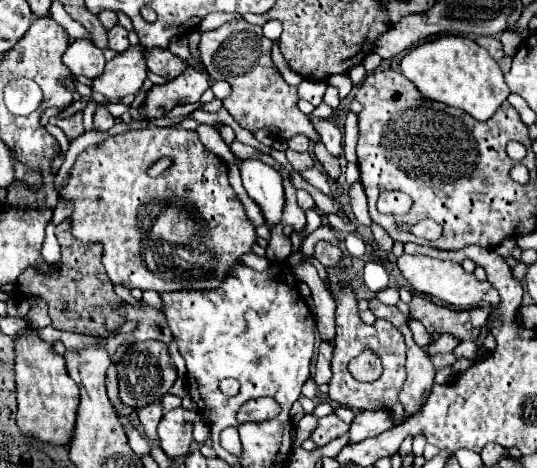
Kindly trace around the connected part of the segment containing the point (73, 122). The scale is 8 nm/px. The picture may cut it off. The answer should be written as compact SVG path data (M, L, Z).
M78 111L76 115L68 117L68 119L62 119L62 121L56 121L56 125L64 131L64 135L68 137L68 141L80 137L84 133L84 127L82 127L82 113Z

